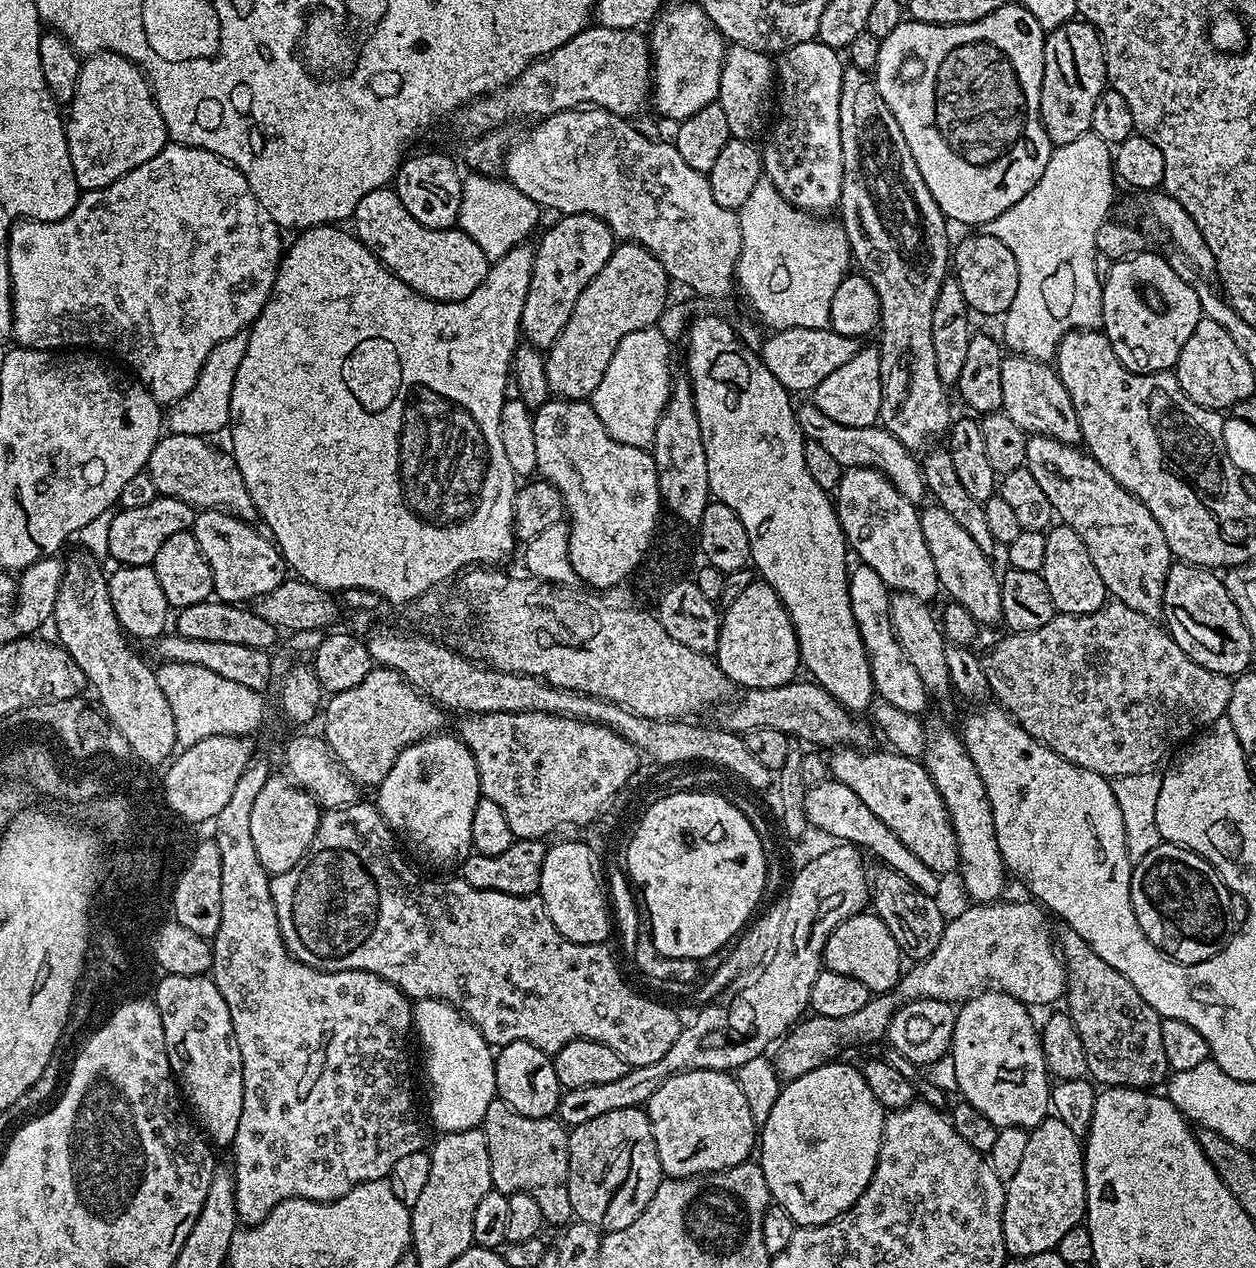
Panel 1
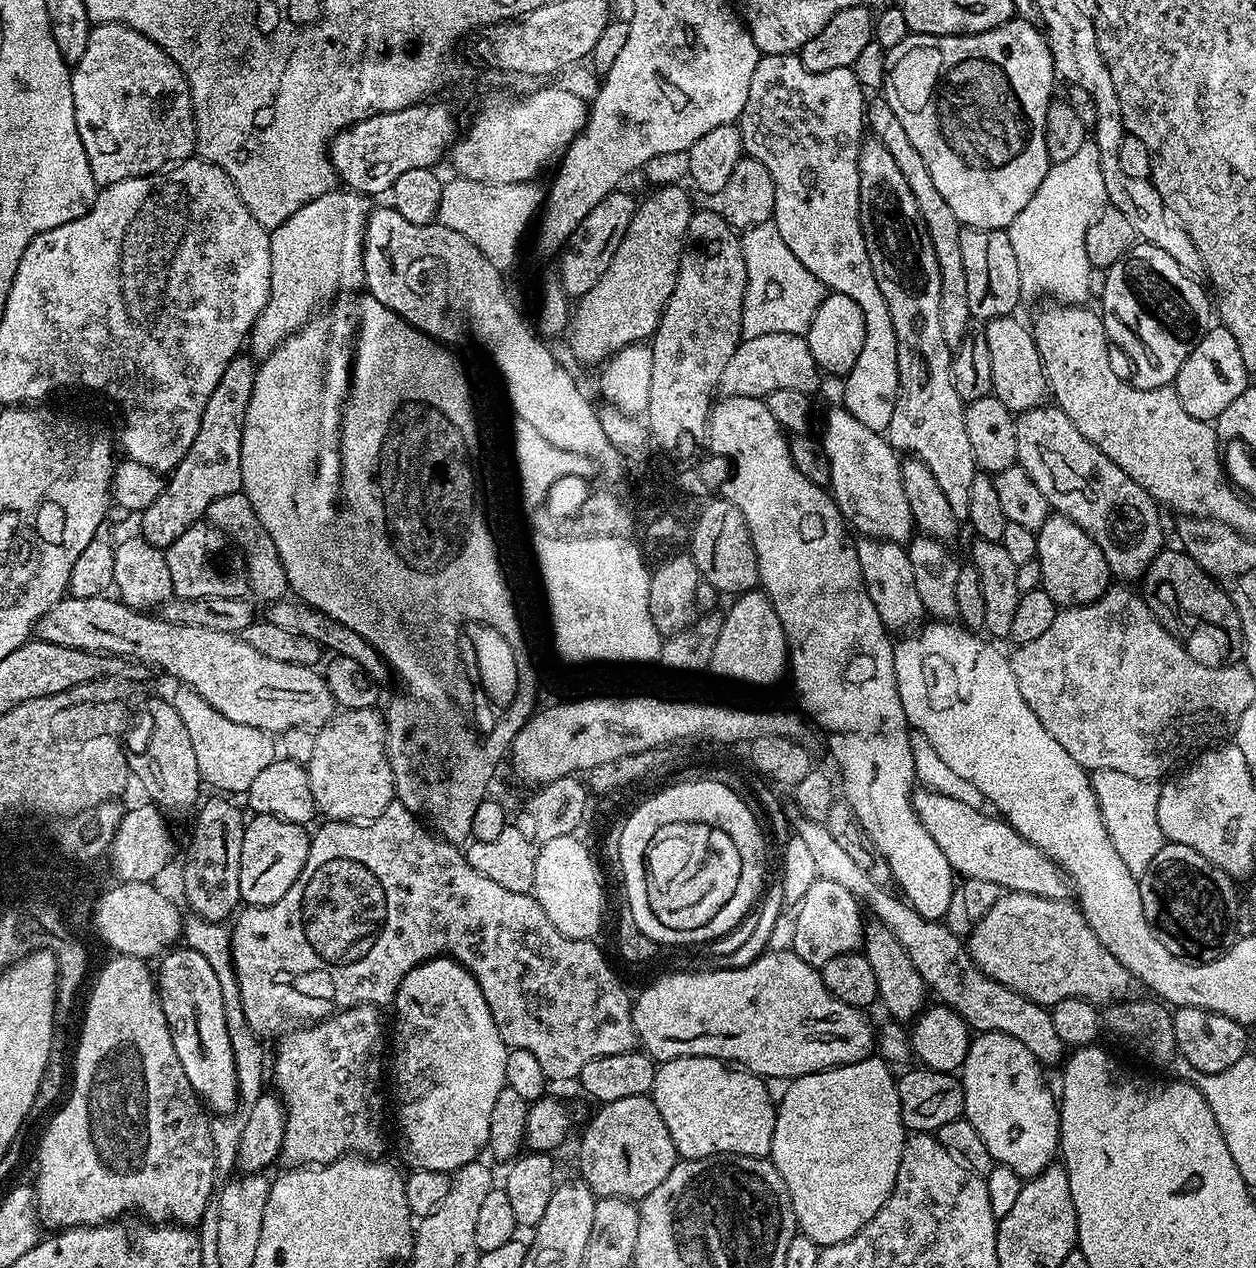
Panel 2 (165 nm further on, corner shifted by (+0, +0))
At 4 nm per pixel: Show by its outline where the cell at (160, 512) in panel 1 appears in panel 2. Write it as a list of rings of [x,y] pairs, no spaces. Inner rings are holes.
[[[247,355],[236,356],[226,366],[226,374],[222,374],[218,386],[214,386],[214,394],[210,394],[210,402],[206,402],[206,410],[202,410],[202,422],[198,426],[198,434],[194,434],[190,450],[182,458],[180,465],[172,469],[158,498],[154,498],[154,502],[150,502],[150,506],[139,513],[139,535],[155,548],[168,549],[174,541],[182,538],[182,534],[186,534],[186,530],[190,530],[190,526],[201,523],[207,517],[210,502],[226,498],[226,494],[234,494],[242,489],[242,430],[246,422],[247,407],[254,394],[254,380],[258,369],[257,361]]]

